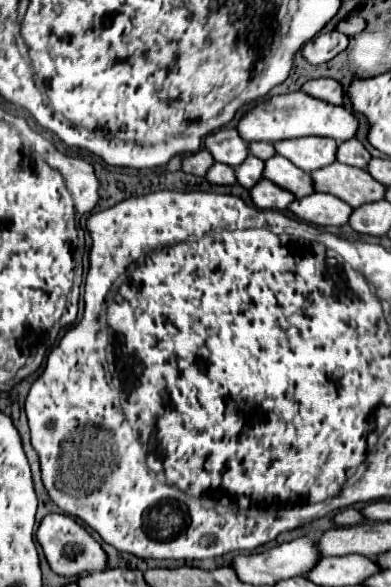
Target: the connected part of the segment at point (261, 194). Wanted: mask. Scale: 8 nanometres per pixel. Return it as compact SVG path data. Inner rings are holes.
M262 179L256 187L252 187L250 195L252 195L252 201L254 201L256 207L278 209L278 211L288 209L288 205L296 199L292 193L288 193L286 189L270 183L268 179Z

